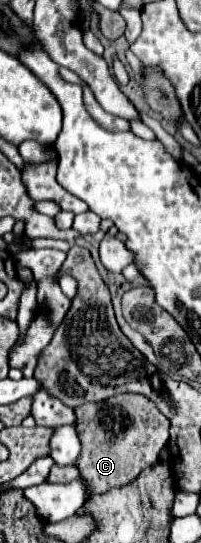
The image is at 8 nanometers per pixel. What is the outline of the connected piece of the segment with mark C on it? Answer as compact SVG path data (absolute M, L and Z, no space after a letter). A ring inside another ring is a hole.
M123 393L101 403L85 403L75 409L77 435L81 439L81 455L77 467L93 489L93 493L105 493L113 487L123 487L139 477L143 469L161 463L161 449L169 441L169 419L157 411L157 405L139 393ZM115 409L121 411L121 427L115 431L111 423ZM105 411L109 417L103 417Z

